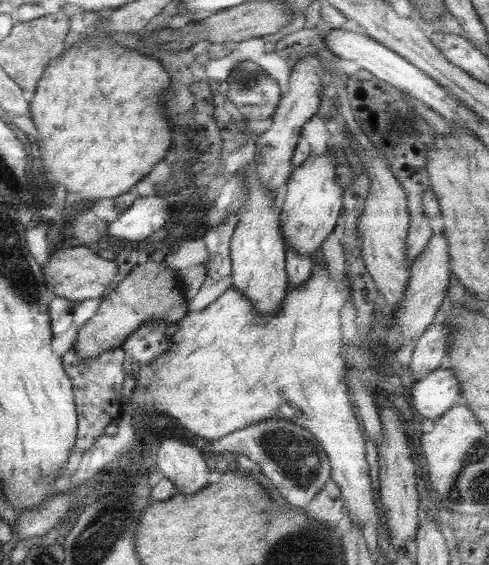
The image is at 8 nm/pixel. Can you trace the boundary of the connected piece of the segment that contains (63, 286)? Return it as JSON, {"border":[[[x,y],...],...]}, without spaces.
{"border":[[[66,244],[52,252],[49,260],[41,267],[41,271],[44,273],[47,288],[55,296],[71,302],[102,299],[111,288],[114,288],[113,282],[120,272],[116,260],[104,259],[85,245],[72,247]]]}

